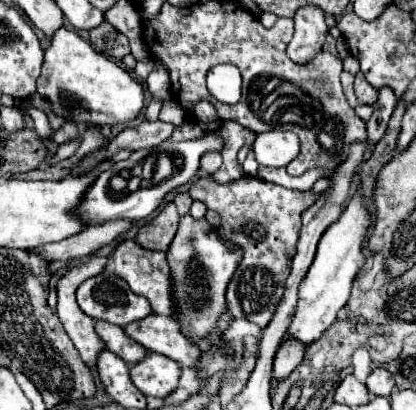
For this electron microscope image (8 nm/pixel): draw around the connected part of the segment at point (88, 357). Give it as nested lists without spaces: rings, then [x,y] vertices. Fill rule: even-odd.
[[[90,257],[84,265],[70,269],[70,271],[58,281],[58,307],[56,307],[56,309],[58,309],[58,317],[60,317],[60,321],[62,321],[68,337],[72,339],[72,343],[76,345],[76,349],[80,351],[82,361],[84,361],[90,369],[96,367],[96,359],[98,359],[98,355],[106,349],[106,345],[104,345],[104,341],[100,341],[100,337],[96,335],[96,331],[94,331],[94,321],[92,321],[88,315],[84,315],[82,309],[76,305],[76,289],[78,289],[78,285],[80,285],[82,281],[90,279],[92,275],[98,275],[98,273],[106,267],[106,263],[108,263],[108,257]]]

